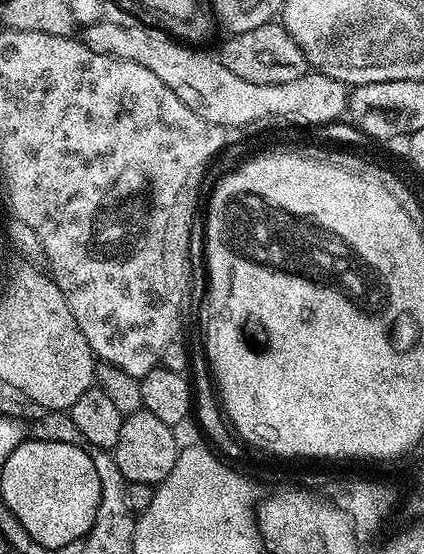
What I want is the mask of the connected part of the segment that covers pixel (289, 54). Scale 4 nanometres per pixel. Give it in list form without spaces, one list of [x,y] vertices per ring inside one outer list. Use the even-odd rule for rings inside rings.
[[[270,21],[259,28],[252,28],[247,32],[232,34],[217,49],[217,57],[233,76],[241,76],[241,80],[249,80],[249,84],[289,84],[289,80],[297,80],[302,74],[308,73],[309,67],[296,43],[276,21]]]

